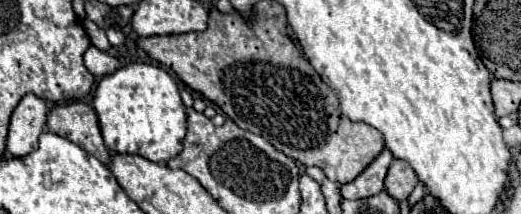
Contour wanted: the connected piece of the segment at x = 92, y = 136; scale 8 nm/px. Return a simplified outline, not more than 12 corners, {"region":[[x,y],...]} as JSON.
{"region":[[58,103],[48,129],[110,163],[92,105]]}

